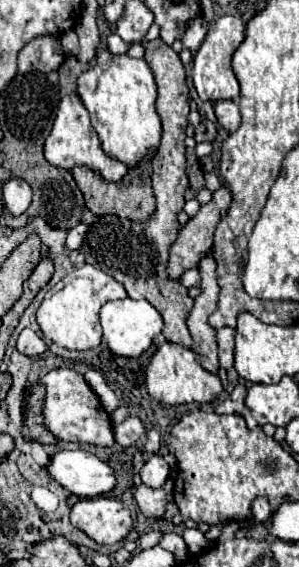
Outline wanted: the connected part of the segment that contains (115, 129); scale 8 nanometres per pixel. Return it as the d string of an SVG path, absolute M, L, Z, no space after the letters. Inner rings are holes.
M107 49L99 51L95 57L95 69L83 71L77 79L77 95L91 115L91 125L97 131L101 149L109 157L127 167L135 167L151 147L159 147L161 119L155 109L157 85L145 59L111 55Z

